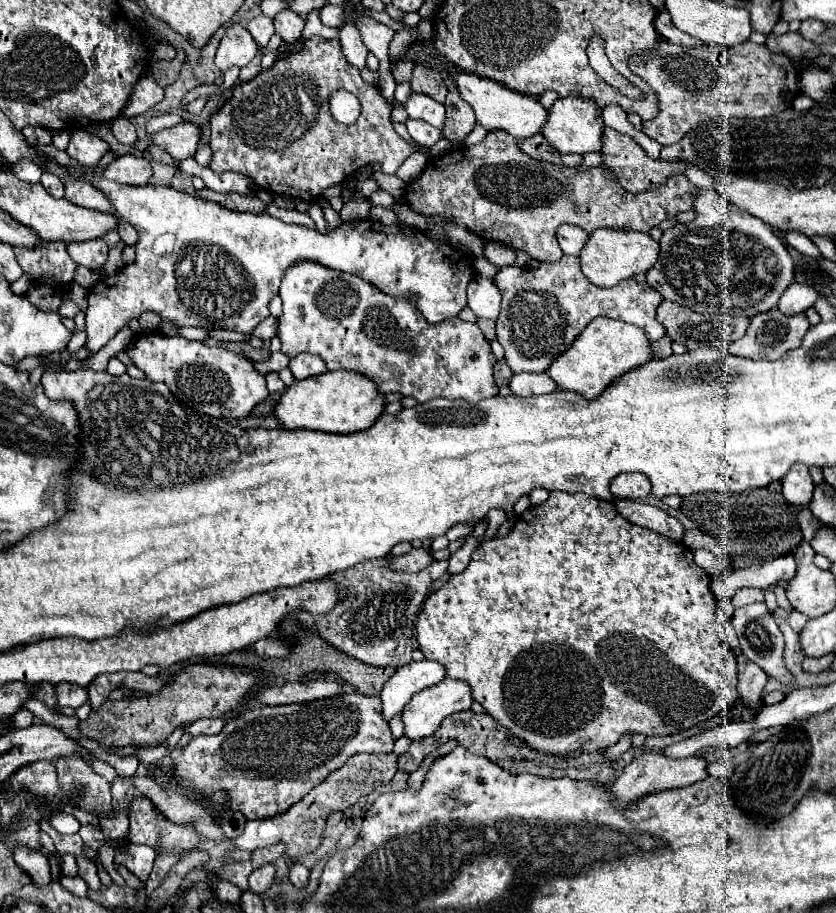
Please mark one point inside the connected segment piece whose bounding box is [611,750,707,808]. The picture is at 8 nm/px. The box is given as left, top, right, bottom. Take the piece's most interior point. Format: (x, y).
(651, 771)

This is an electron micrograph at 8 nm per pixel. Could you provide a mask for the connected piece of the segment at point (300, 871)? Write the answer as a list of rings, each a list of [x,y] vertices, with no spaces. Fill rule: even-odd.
[[[295,862],[289,866],[289,880],[297,886],[297,888],[303,888],[309,880],[309,868],[305,868],[301,862]]]

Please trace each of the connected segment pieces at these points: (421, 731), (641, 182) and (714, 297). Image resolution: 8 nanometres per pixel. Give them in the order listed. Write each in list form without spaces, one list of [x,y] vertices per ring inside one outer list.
[[[445,678],[443,682],[415,694],[403,708],[405,736],[411,740],[431,736],[445,716],[469,710],[471,704],[471,686],[463,680]]]
[[[605,128],[603,132],[603,158],[605,158],[605,166],[611,168],[615,174],[617,174],[617,180],[619,184],[627,190],[627,192],[633,192],[633,194],[641,194],[641,192],[649,192],[649,190],[655,190],[659,188],[661,184],[665,184],[671,176],[677,176],[677,174],[685,174],[689,162],[687,160],[655,160],[655,158],[649,158],[647,152],[627,134],[621,134],[617,130],[611,130],[611,128]]]
[[[703,190],[695,200],[697,218],[689,224],[679,224],[663,232],[659,264],[647,272],[647,282],[667,300],[681,306],[693,308],[701,314],[737,314],[737,316],[755,316],[773,306],[777,306],[781,294],[795,282],[795,264],[783,242],[775,236],[773,228],[763,220],[735,208],[725,198],[717,196],[715,190]]]

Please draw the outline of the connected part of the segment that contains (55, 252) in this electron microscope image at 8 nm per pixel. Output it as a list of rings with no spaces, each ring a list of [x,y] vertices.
[[[43,242],[41,248],[15,248],[17,262],[23,272],[33,278],[33,282],[47,284],[51,288],[65,290],[73,282],[77,264],[67,256],[65,244]]]

